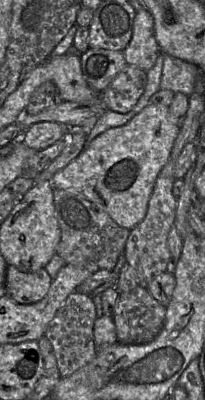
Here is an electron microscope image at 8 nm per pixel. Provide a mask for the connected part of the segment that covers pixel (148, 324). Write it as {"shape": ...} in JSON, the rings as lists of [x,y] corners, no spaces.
{"shape":[[[138,285],[130,292],[119,294],[112,317],[119,343],[146,344],[153,341],[163,329],[166,307],[154,299],[146,287]]]}

